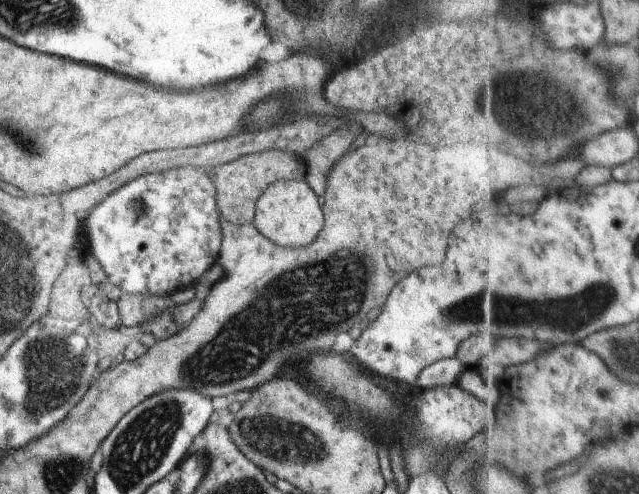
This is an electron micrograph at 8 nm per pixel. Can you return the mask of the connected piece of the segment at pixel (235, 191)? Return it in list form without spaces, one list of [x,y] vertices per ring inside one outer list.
[[[271,149],[240,156],[238,159],[211,169],[208,175],[215,187],[216,207],[221,218],[232,225],[244,225],[253,223],[256,200],[266,187],[282,180],[305,181],[306,169],[307,165],[294,154]]]

